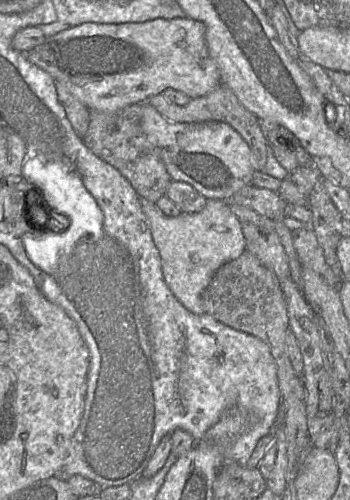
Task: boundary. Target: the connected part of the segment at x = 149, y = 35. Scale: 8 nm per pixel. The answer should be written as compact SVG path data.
M187 16L120 24L85 22L47 36L42 44L22 53L55 81L64 84L89 110L116 112L130 104L146 102L168 88L184 92L192 99L221 84L220 71L209 54L205 34L205 24Z

